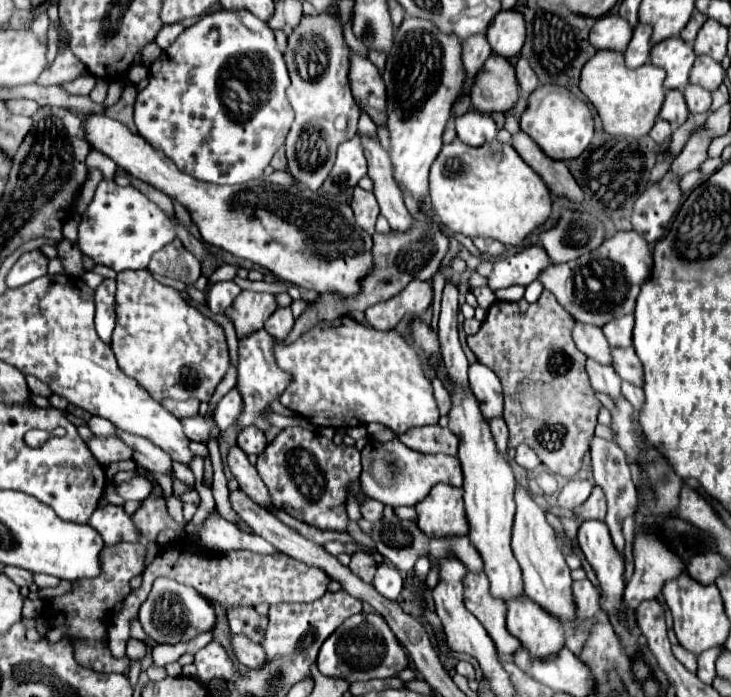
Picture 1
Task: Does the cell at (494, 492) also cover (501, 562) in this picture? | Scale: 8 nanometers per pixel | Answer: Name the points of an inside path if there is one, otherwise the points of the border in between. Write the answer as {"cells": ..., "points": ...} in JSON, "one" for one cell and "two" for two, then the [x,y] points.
{"cells":"one","points":[[492,527]]}

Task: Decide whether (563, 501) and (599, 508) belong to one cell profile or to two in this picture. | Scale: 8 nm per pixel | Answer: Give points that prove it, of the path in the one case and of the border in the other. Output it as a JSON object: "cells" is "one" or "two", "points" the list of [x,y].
{"cells":"two","points":[[573,510],[577,506],[583,504],[583,502],[586,502],[587,498],[590,498],[594,485]]}

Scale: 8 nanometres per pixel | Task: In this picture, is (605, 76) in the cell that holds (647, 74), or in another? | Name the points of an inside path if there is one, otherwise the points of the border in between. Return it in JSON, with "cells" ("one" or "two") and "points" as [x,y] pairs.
{"cells":"one","points":[[637,91]]}

